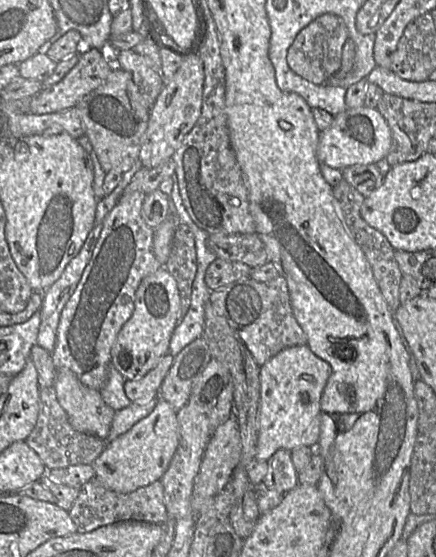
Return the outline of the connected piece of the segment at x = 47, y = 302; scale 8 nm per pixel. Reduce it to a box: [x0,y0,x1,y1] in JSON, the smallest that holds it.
[36,222,102,353]

